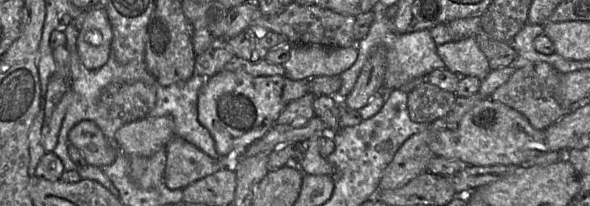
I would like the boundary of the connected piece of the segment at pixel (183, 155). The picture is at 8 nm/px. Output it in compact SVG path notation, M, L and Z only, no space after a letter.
M174 136L167 143L166 158L164 183L172 190L184 189L226 166L225 160L208 156L178 136Z

